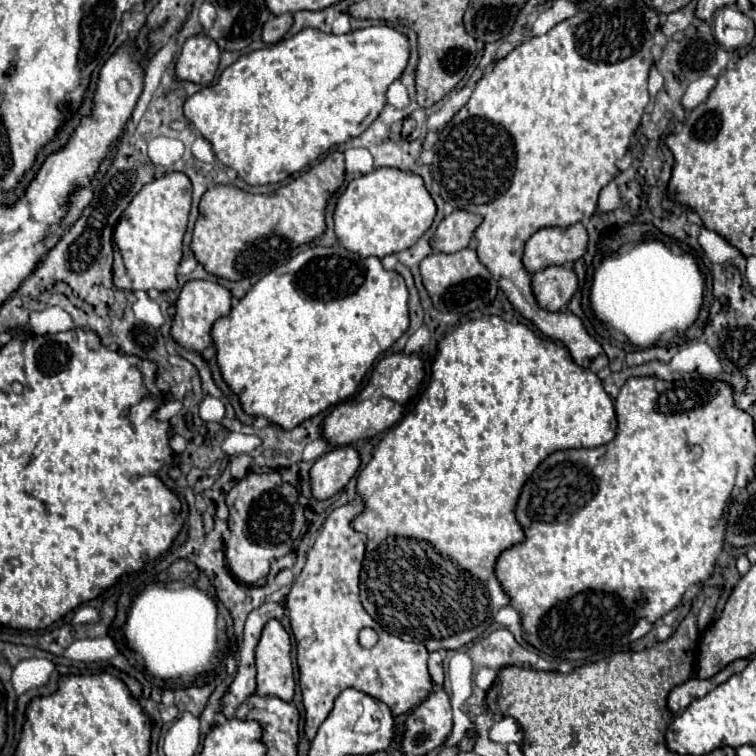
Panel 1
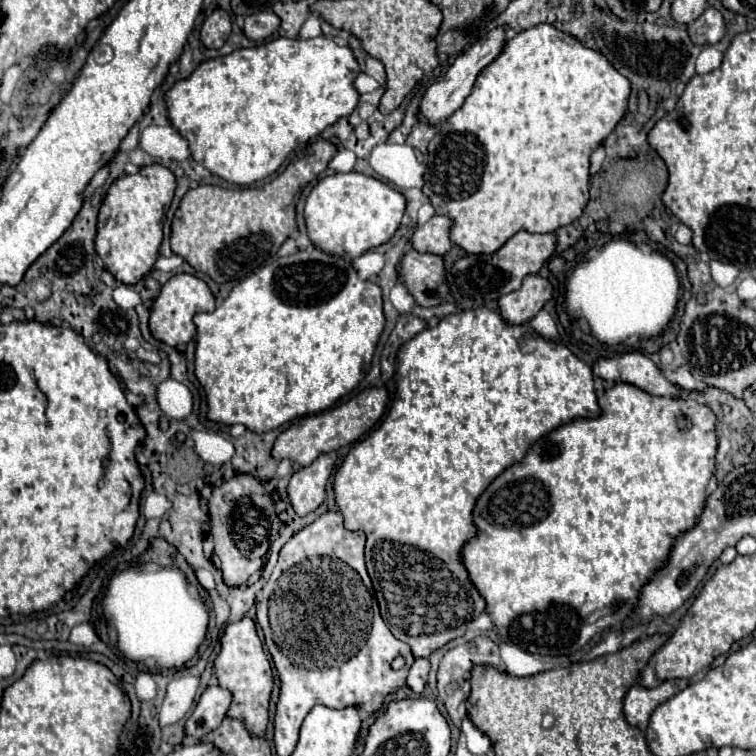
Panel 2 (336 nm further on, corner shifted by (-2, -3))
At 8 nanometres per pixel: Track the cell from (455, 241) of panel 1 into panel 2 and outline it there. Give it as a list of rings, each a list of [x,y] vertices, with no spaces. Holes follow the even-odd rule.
[[[433,215],[423,227],[415,229],[411,245],[419,253],[445,255],[451,249],[449,219],[445,219],[445,215]]]

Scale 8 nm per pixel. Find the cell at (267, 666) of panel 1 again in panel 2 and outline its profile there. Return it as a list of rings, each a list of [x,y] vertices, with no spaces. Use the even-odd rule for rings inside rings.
[[[243,617],[225,627],[221,637],[221,651],[213,661],[213,673],[219,681],[219,687],[229,689],[233,695],[227,717],[239,719],[243,727],[255,735],[263,737],[269,721],[269,697],[273,689],[273,671],[255,631],[255,621],[251,617]]]

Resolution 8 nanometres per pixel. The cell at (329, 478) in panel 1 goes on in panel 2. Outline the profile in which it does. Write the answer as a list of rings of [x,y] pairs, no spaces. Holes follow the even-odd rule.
[[[319,455],[309,467],[293,473],[287,485],[287,497],[299,517],[315,511],[325,501],[325,485],[335,461],[329,455]]]

